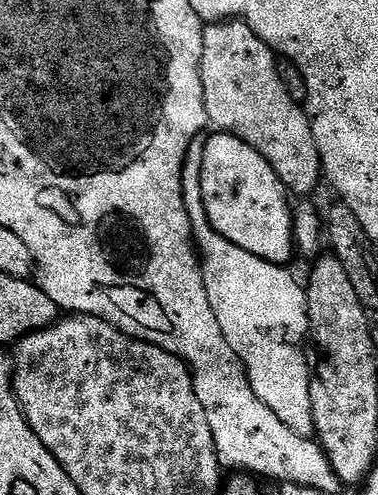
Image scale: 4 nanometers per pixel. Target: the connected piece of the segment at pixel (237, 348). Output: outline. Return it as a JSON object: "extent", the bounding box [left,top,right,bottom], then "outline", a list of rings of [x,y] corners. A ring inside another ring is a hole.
{"extent":[183,130,314,438],"outline":[[[218,130],[197,134],[183,163],[185,210],[191,219],[191,233],[195,235],[201,257],[209,306],[213,306],[213,314],[229,346],[247,369],[257,398],[261,398],[265,406],[269,406],[269,410],[289,426],[289,430],[308,438],[314,437],[313,371],[299,349],[303,335],[308,335],[311,326],[304,285],[300,281],[298,284],[284,265],[265,262],[265,258],[249,254],[249,250],[241,250],[241,246],[233,246],[231,236],[215,228],[215,220],[211,220],[211,212],[207,212],[207,196],[201,195],[201,168],[207,168],[207,148],[211,148],[211,140],[219,140]]]}

